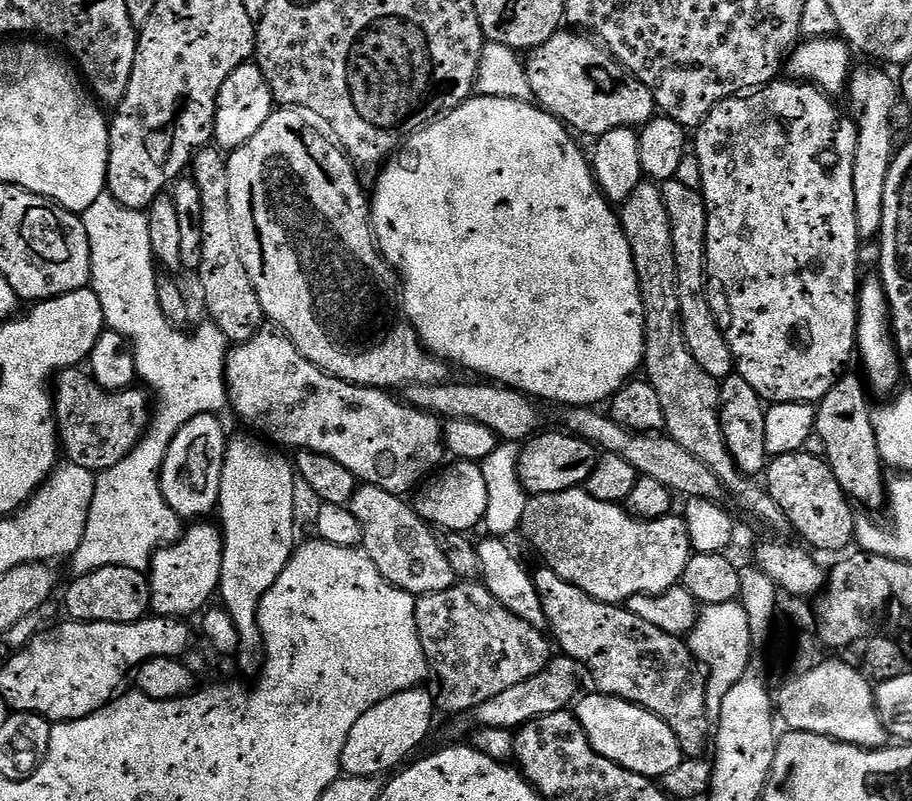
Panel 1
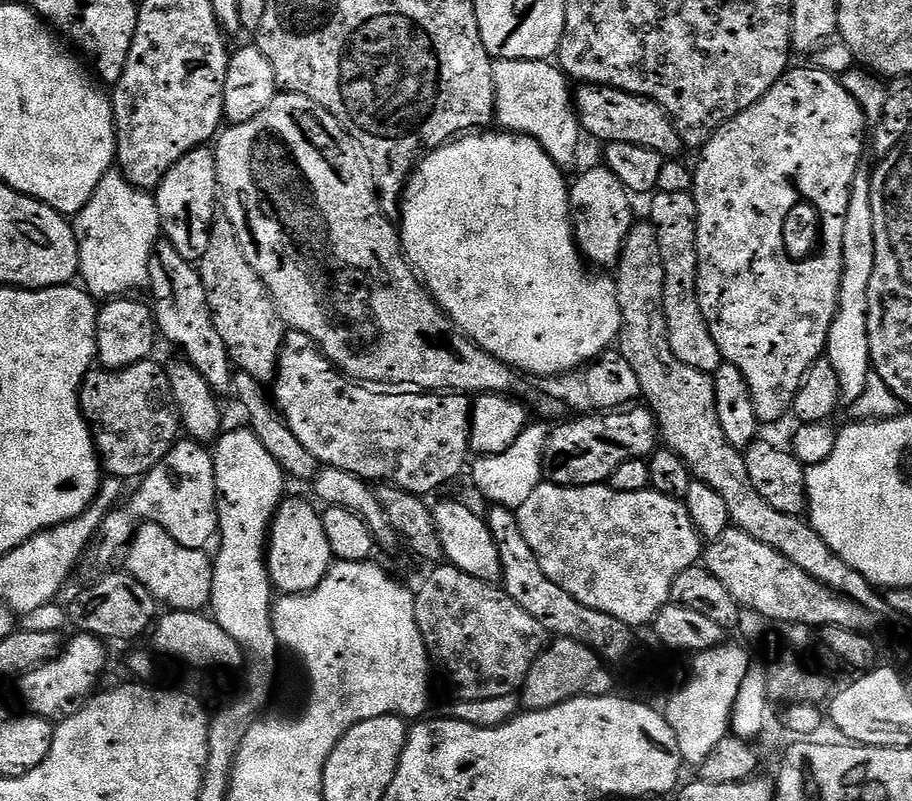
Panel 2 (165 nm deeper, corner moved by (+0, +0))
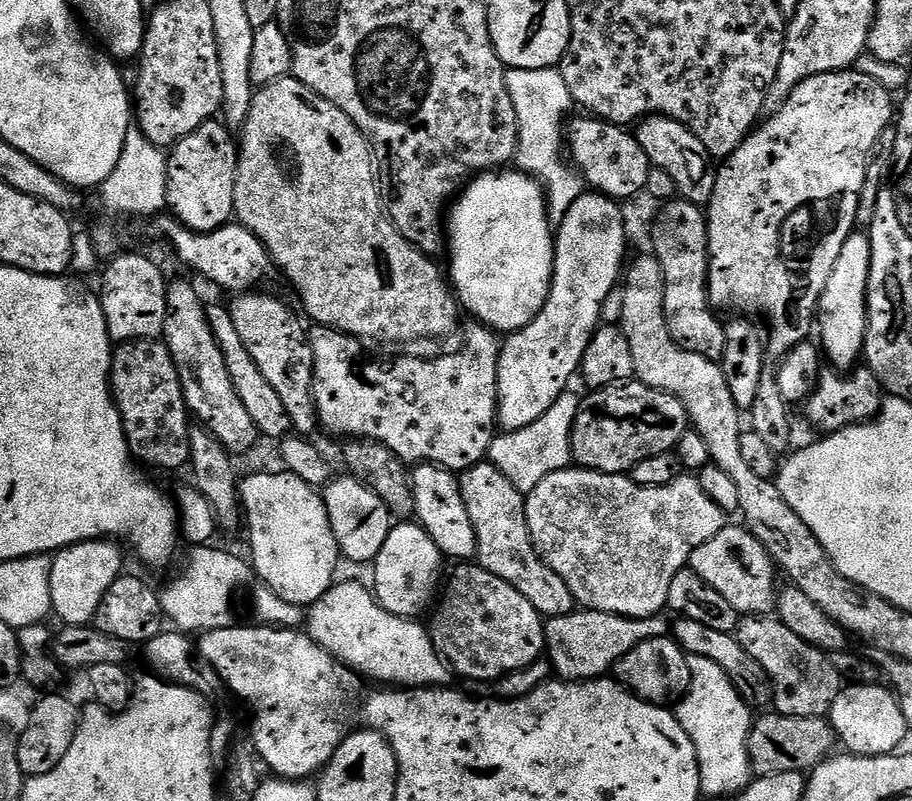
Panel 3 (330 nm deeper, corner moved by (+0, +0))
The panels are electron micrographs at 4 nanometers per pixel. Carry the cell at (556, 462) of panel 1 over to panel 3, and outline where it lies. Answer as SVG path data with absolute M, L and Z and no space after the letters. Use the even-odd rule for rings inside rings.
M639 382L598 388L581 399L572 427L572 458L579 467L611 476L631 473L642 458L675 449L678 438L690 431L686 406L657 388Z

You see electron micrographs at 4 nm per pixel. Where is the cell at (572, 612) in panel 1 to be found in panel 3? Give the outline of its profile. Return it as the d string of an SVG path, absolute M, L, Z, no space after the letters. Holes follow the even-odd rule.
M491 462L475 464L459 473L460 493L466 506L466 514L470 514L470 526L474 526L476 539L475 559L480 567L490 570L502 582L510 582L522 598L530 601L530 606L538 610L541 616L561 616L577 611L578 605L570 586L558 578L558 574L532 545L532 535L528 529L526 518L526 496L514 487L510 478L498 470Z

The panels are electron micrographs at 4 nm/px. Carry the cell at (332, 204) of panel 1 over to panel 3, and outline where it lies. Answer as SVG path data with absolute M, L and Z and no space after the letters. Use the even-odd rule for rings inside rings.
M291 74L283 76L273 84L263 85L252 97L250 114L238 136L234 206L236 207L235 219L260 239L278 272L292 283L292 288L296 291L301 306L304 307L303 315L309 321L312 319L313 325L333 328L345 332L347 336L357 336L365 342L381 340L384 344L408 344L411 340L432 340L435 336L448 336L455 330L458 301L445 273L444 276L440 273L440 268L436 265L437 261L433 257L425 256L413 244L406 242L406 238L402 238L402 234L398 234L396 227L388 221L384 205L380 203L378 173L374 167L374 157L371 148L368 147L367 138L360 133L358 126L354 126L354 122L345 112L338 110L338 106L314 94L314 90L298 82Z

